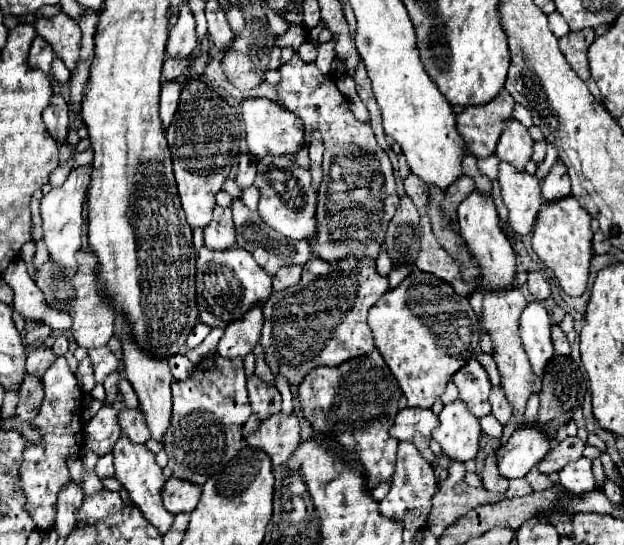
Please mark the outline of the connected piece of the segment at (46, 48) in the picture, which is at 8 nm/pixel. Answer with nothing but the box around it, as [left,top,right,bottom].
[28,36,54,74]

